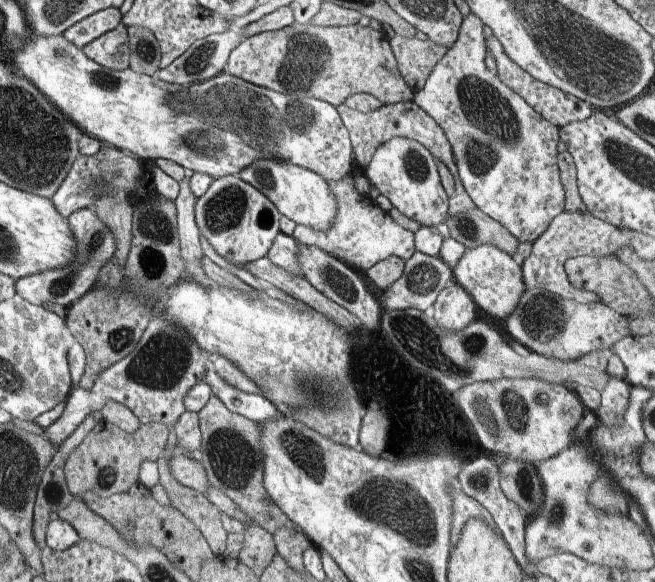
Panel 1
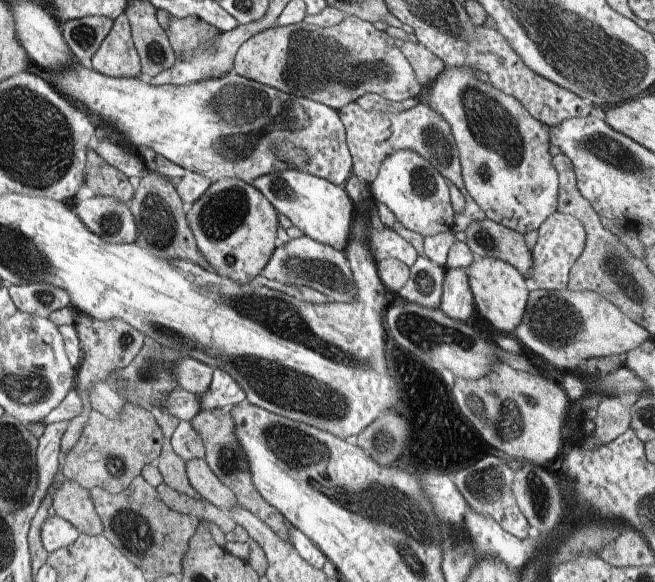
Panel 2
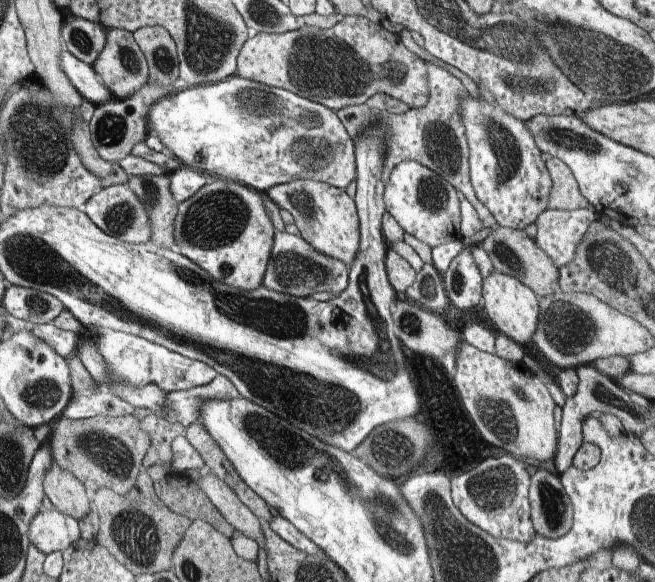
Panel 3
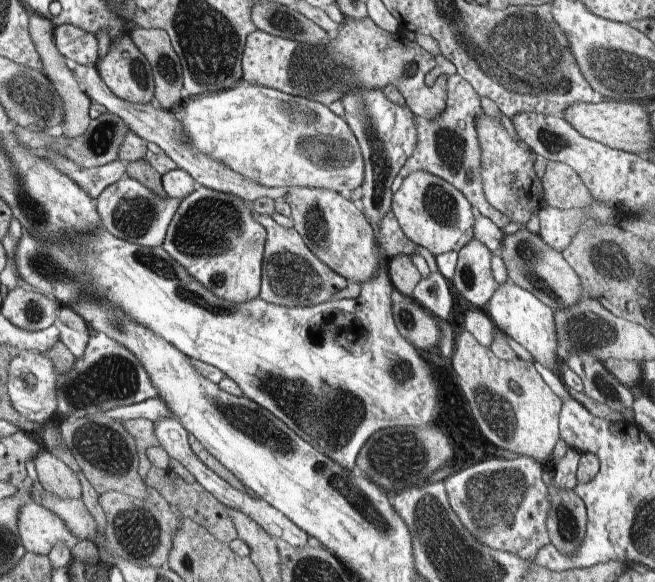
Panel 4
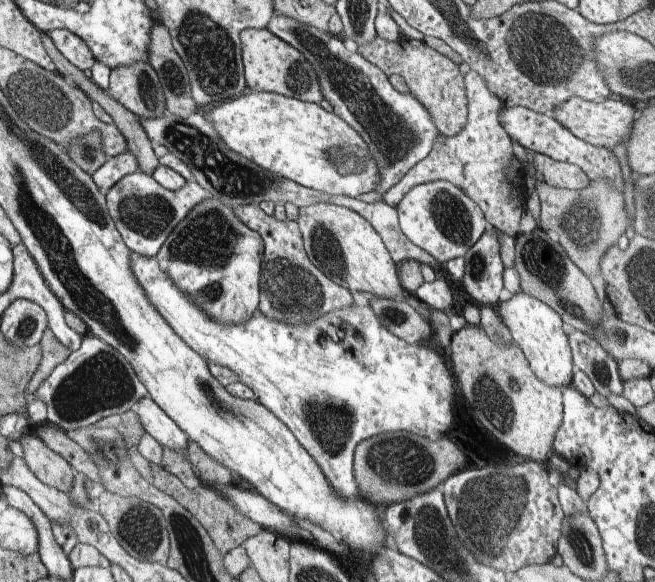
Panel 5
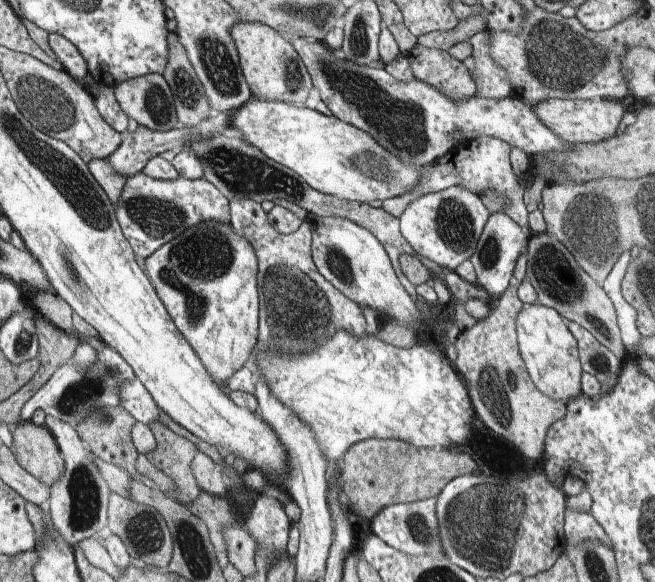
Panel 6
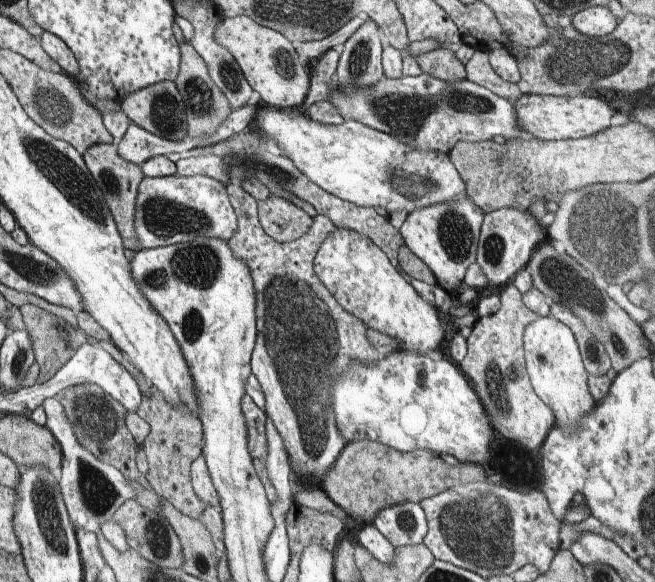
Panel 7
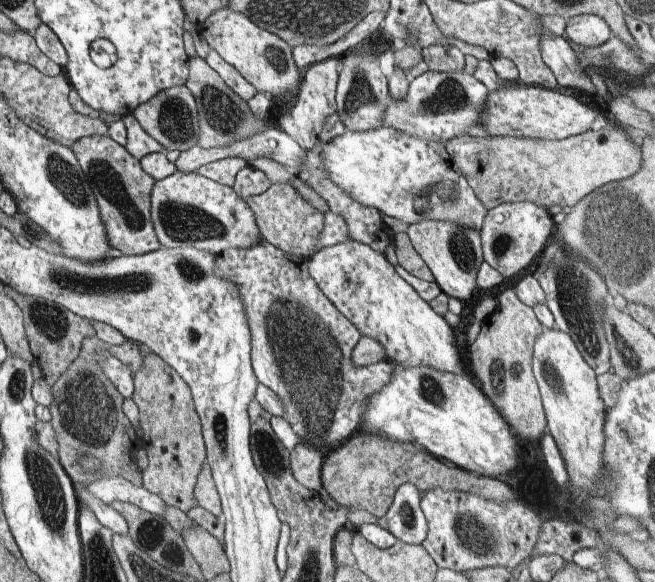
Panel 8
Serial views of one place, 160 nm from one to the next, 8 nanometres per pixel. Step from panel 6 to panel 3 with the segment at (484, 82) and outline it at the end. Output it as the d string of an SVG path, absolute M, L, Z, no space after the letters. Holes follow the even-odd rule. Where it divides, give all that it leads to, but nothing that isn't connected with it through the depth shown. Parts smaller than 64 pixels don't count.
M427 62L427 67L429 99L422 108L409 108L401 115L395 115L389 112L375 111L366 104L362 104L338 109L336 114L354 142L355 138L359 137L362 131L367 131L368 127L385 124L389 138L385 150L382 180L386 182L396 165L401 162L419 162L432 172L436 172L438 176L448 181L462 196L466 197L476 209L484 227L495 229L499 224L494 215L476 196L469 174L469 144L459 113L462 98L469 96L468 91L458 77L453 76L445 69L429 62Z

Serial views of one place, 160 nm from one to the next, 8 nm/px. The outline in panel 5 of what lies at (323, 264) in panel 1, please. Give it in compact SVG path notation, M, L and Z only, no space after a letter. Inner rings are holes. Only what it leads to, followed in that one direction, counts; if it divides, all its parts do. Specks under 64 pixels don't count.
M257 204L242 205L232 210L248 228L258 232L263 240L259 309L264 316L283 323L303 325L334 309L347 309L355 304L352 292L334 284L312 264L305 251L298 222L279 221L273 215L266 214Z

